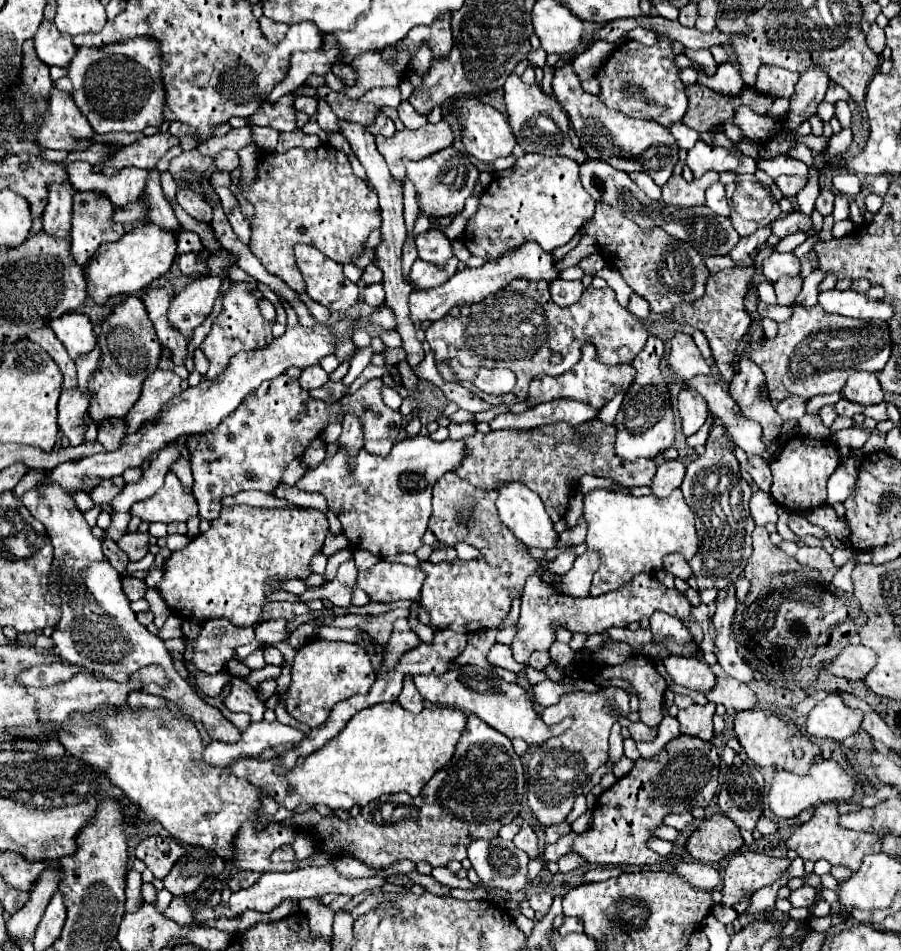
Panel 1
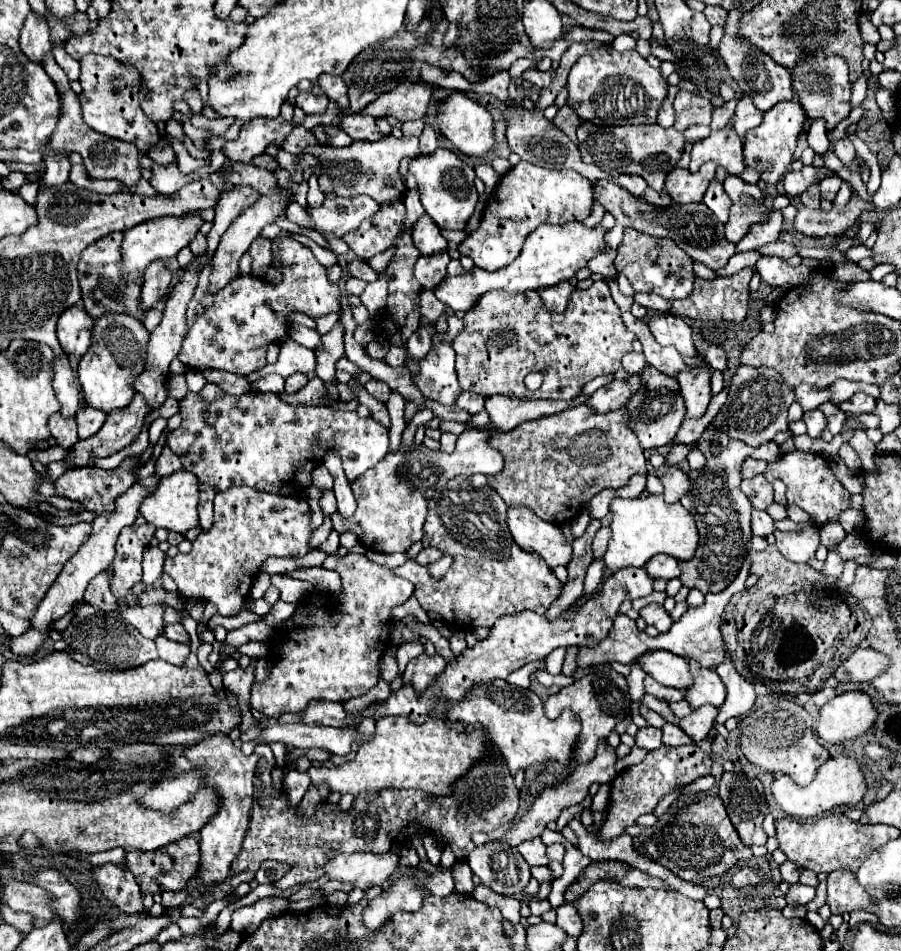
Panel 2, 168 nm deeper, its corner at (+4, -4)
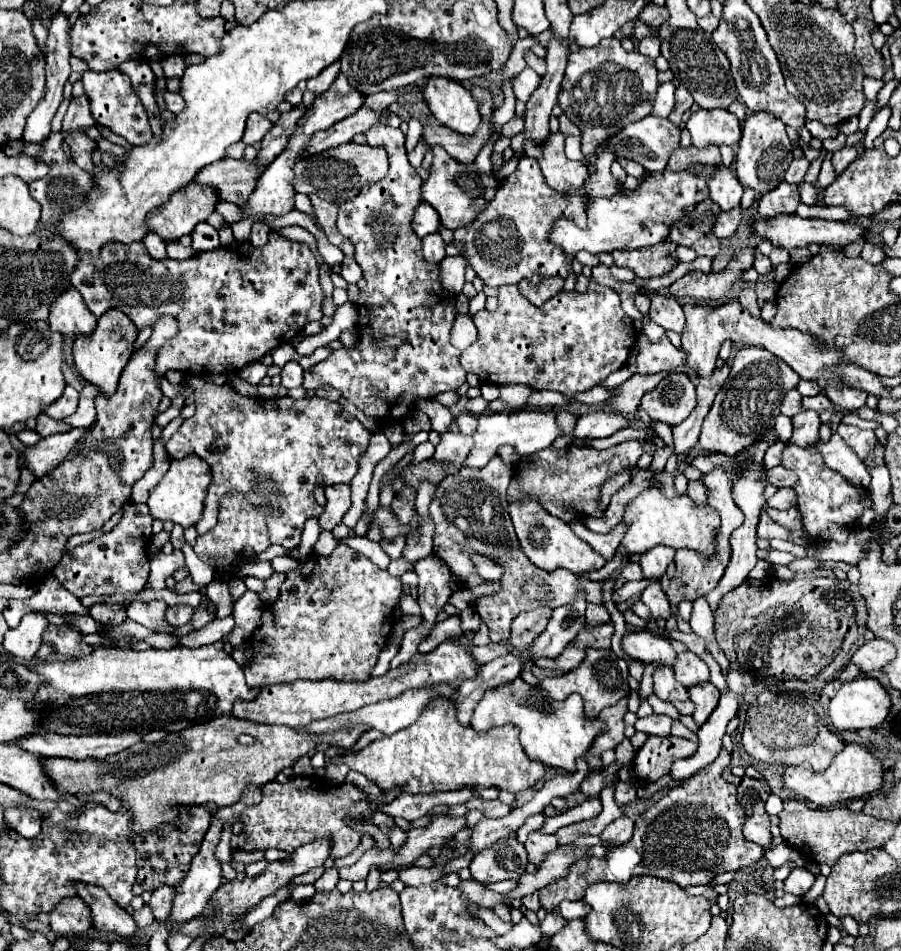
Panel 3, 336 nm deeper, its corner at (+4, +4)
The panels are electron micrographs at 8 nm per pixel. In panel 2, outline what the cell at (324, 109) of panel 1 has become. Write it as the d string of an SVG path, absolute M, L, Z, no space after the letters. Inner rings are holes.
M326 127L326 129L330 133L330 145L332 147L348 147L348 145L352 145L352 137L346 135L344 131L334 129L334 127Z

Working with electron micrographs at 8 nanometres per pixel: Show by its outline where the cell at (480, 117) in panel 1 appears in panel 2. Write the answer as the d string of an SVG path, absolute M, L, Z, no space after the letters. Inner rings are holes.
M452 93L438 103L438 127L440 133L456 145L456 149L468 157L484 157L494 145L494 121L492 115L476 101L462 93Z

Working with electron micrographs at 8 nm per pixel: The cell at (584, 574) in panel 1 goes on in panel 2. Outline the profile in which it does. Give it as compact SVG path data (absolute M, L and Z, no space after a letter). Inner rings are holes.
M600 527L600 531L596 533L594 537L594 543L592 543L592 551L594 551L594 557L602 557L606 547L608 547L608 541L610 541L610 527Z

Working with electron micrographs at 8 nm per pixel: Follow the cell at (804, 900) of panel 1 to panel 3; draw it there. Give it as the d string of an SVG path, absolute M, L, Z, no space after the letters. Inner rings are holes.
M794 869L786 881L784 881L784 891L802 897L810 887L814 885L814 875L806 869Z

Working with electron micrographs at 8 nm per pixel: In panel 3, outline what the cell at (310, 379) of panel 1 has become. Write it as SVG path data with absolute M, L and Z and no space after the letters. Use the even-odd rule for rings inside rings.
M288 361L280 373L282 377L282 387L286 389L294 389L294 387L300 387L302 385L302 375L304 375L304 369L300 367L298 361Z

